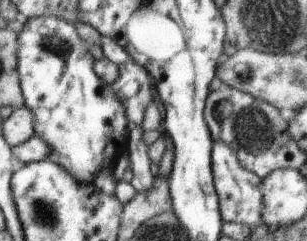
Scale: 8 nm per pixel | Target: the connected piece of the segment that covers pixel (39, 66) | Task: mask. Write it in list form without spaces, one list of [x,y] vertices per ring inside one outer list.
[[[41,16],[25,18],[24,23],[23,29],[18,33],[17,72],[24,106],[33,112],[34,136],[39,136],[43,142],[49,144],[51,154],[47,159],[63,166],[73,178],[77,178],[77,182],[91,184],[103,168],[115,166],[115,160],[121,154],[128,154],[125,106],[115,96],[111,85],[93,72],[95,59],[88,51],[89,45],[79,38],[77,28],[71,22],[65,22],[57,16]]]

